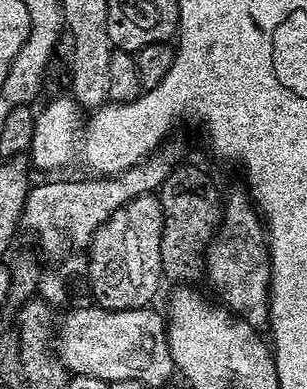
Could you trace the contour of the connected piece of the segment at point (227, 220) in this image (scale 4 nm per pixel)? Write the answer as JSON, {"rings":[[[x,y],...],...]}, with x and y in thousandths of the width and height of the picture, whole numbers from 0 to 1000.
{"rings":[[[795,496],[785,499],[730,512],[713,599],[674,645],[674,717],[733,763],[730,784],[762,810],[782,812],[805,833],[850,843],[876,825],[876,627],[853,553],[834,527]]]}

